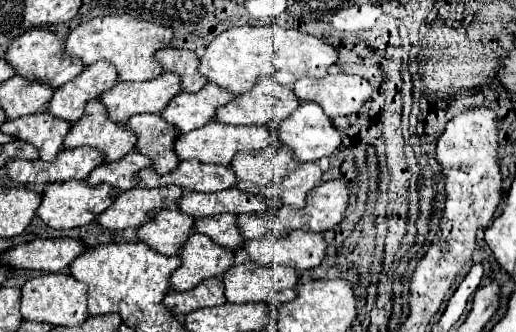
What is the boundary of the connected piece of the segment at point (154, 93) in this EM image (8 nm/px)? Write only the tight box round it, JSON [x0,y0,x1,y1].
[98,71,180,123]

